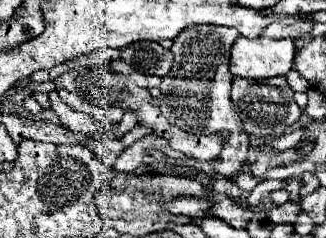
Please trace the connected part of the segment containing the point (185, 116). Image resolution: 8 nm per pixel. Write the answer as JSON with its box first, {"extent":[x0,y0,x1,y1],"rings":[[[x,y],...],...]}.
{"extent":[161,25,249,177],"rings":[[[193,25],[193,29],[183,29],[175,39],[171,53],[175,55],[175,63],[171,71],[161,79],[161,113],[179,129],[189,133],[229,133],[221,155],[213,161],[213,169],[223,177],[233,177],[241,173],[243,163],[247,163],[249,135],[241,129],[241,119],[237,117],[237,109],[233,109],[233,101],[229,97],[233,75],[229,73],[229,49],[233,41],[239,37],[237,29],[219,27],[219,25]]]}

